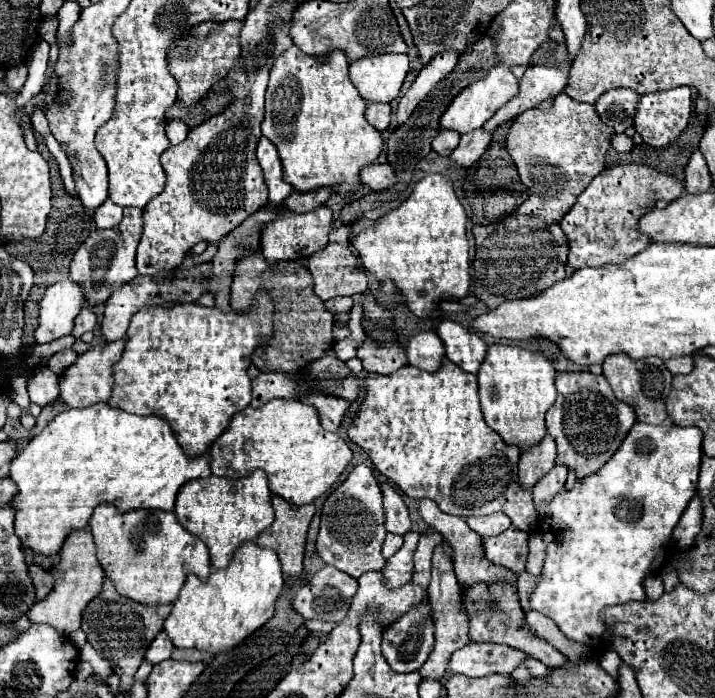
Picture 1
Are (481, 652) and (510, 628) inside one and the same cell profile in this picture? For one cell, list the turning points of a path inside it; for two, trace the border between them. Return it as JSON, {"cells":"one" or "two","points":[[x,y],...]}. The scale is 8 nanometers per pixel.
{"cells":"two","points":[[469,642],[509,645],[511,648],[527,653],[530,657],[539,659],[549,669]]}

